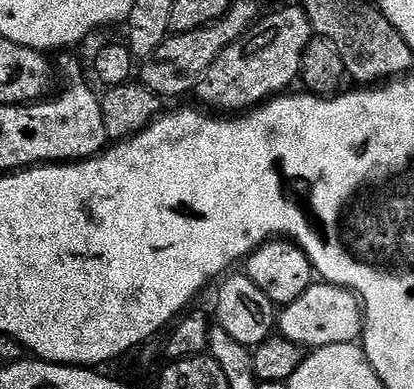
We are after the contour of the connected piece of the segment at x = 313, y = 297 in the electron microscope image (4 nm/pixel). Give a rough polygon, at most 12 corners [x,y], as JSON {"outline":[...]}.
{"outline":[[315,281],[277,312],[303,349],[358,343],[362,301]]}

